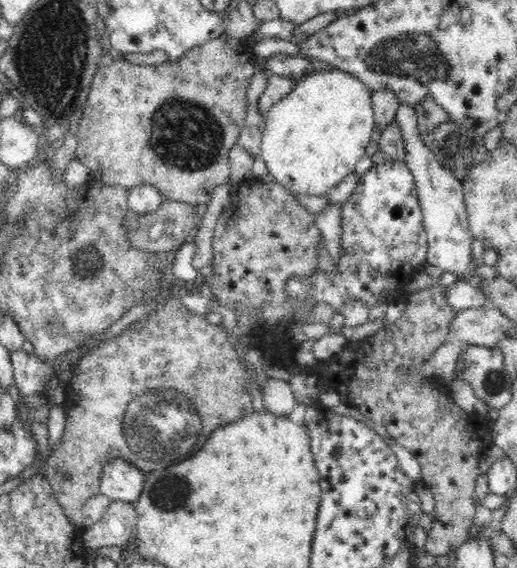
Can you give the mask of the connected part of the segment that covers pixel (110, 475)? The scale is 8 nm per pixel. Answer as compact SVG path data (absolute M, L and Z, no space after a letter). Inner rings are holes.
M115 459L104 467L99 493L106 495L111 502L135 502L145 487L146 476L134 464Z

